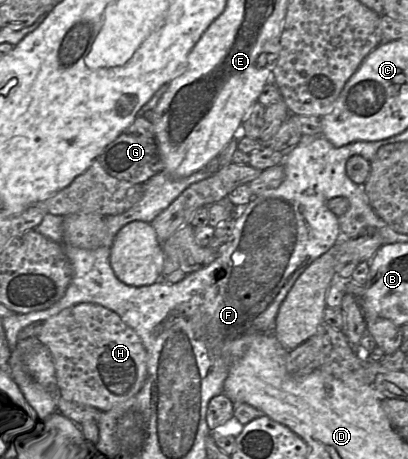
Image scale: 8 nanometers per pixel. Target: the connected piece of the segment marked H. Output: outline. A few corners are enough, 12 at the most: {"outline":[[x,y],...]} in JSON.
{"outline":[[113,311],[41,324],[63,401],[107,412],[135,396],[147,353]]}

